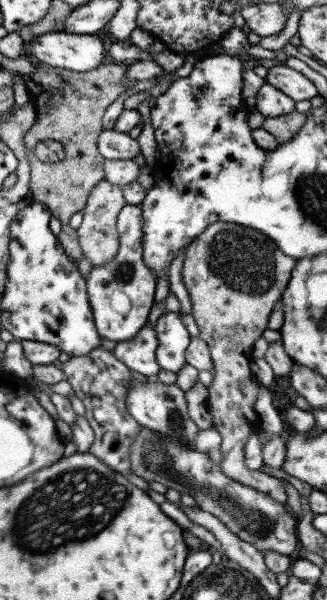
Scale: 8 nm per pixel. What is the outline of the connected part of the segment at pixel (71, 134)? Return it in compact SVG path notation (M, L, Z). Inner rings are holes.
M34 61L36 71L18 73L27 89L28 102L35 106L37 118L24 135L23 143L27 150L29 164L29 190L33 203L46 207L52 217L60 221L61 230L56 235L64 253L78 262L83 256L75 229L68 226L73 213L82 211L92 188L103 179L103 162L97 151L97 138L102 131L101 117L108 105L120 93L131 88L134 83L124 85L124 74L129 64L114 64L107 61L87 72L73 72ZM51 140L63 148L63 155L56 163L37 161L31 150L41 141Z

